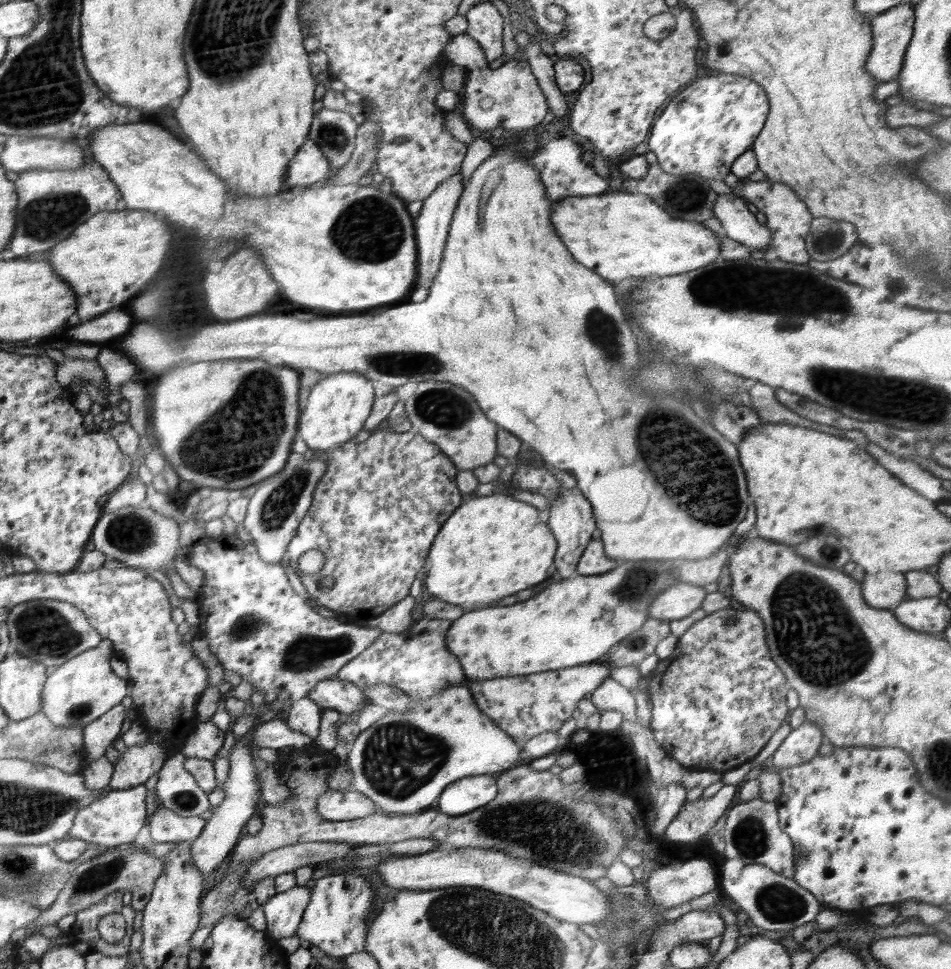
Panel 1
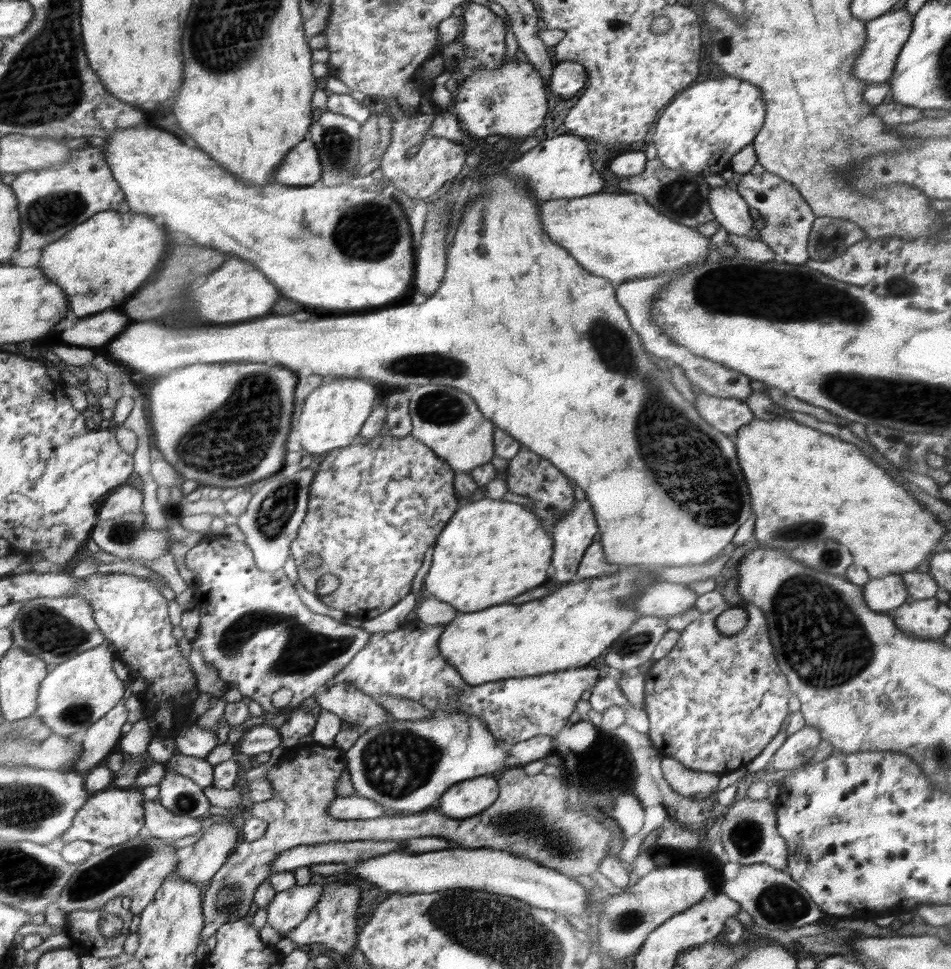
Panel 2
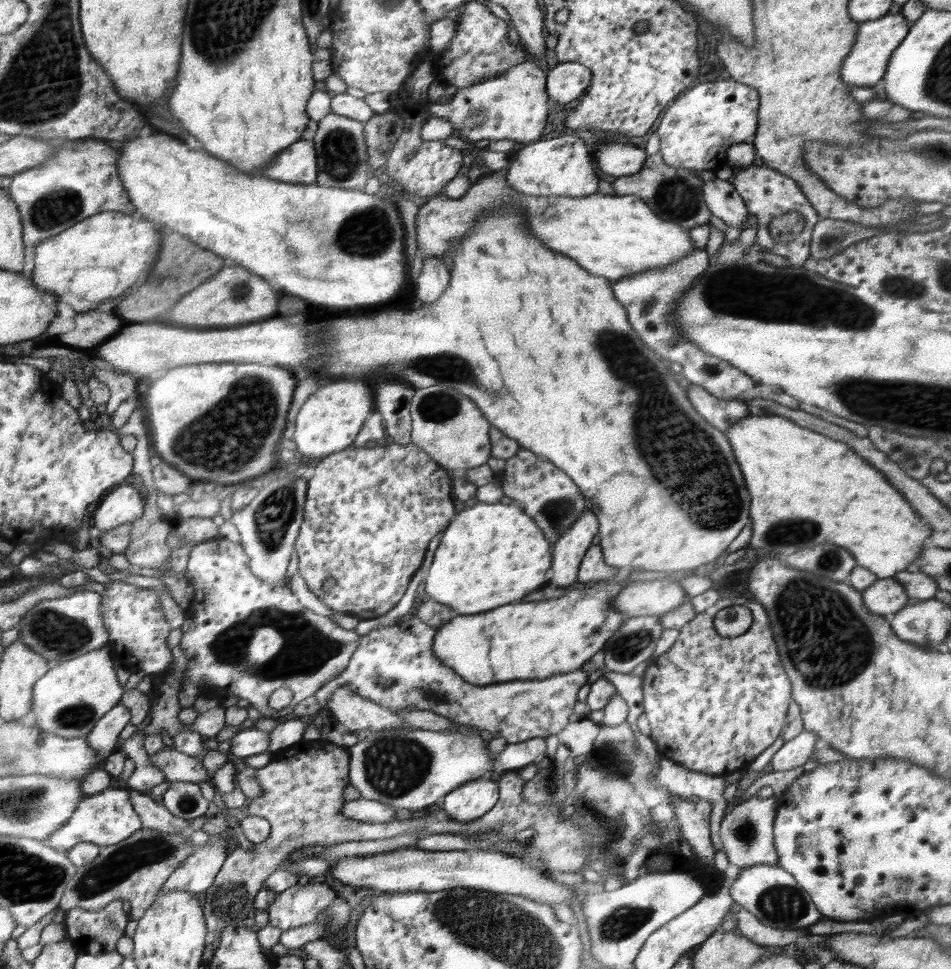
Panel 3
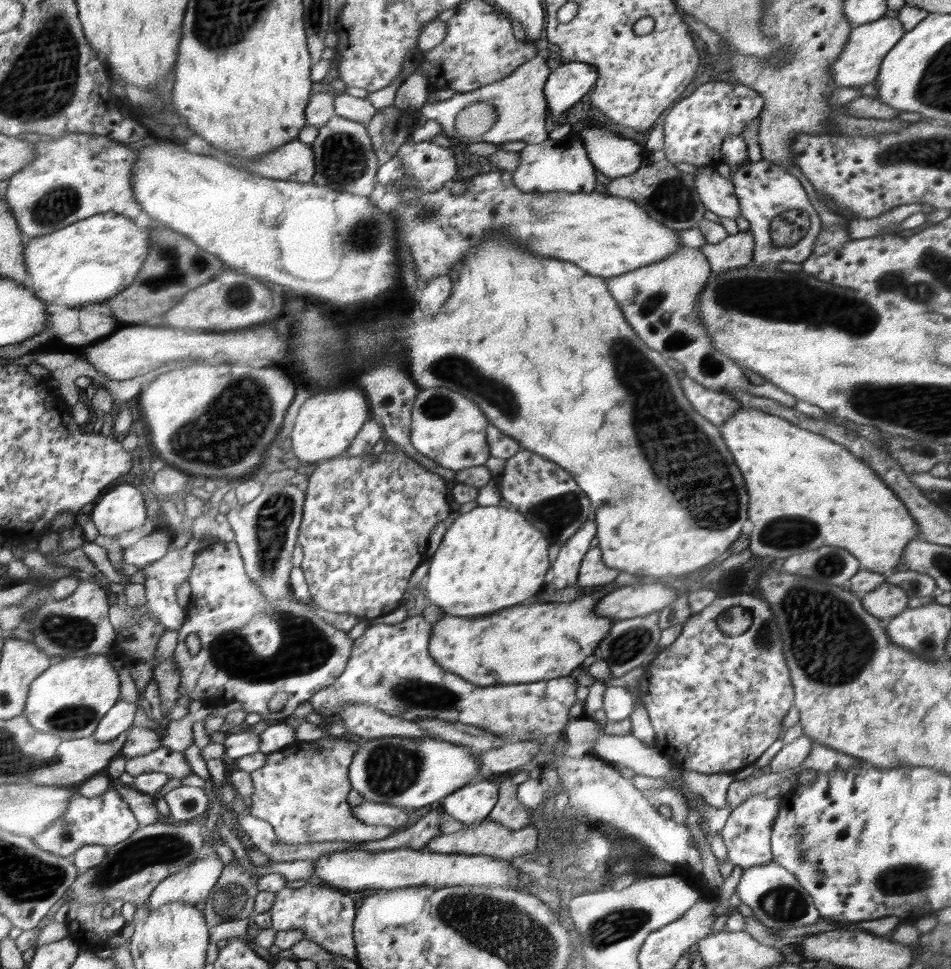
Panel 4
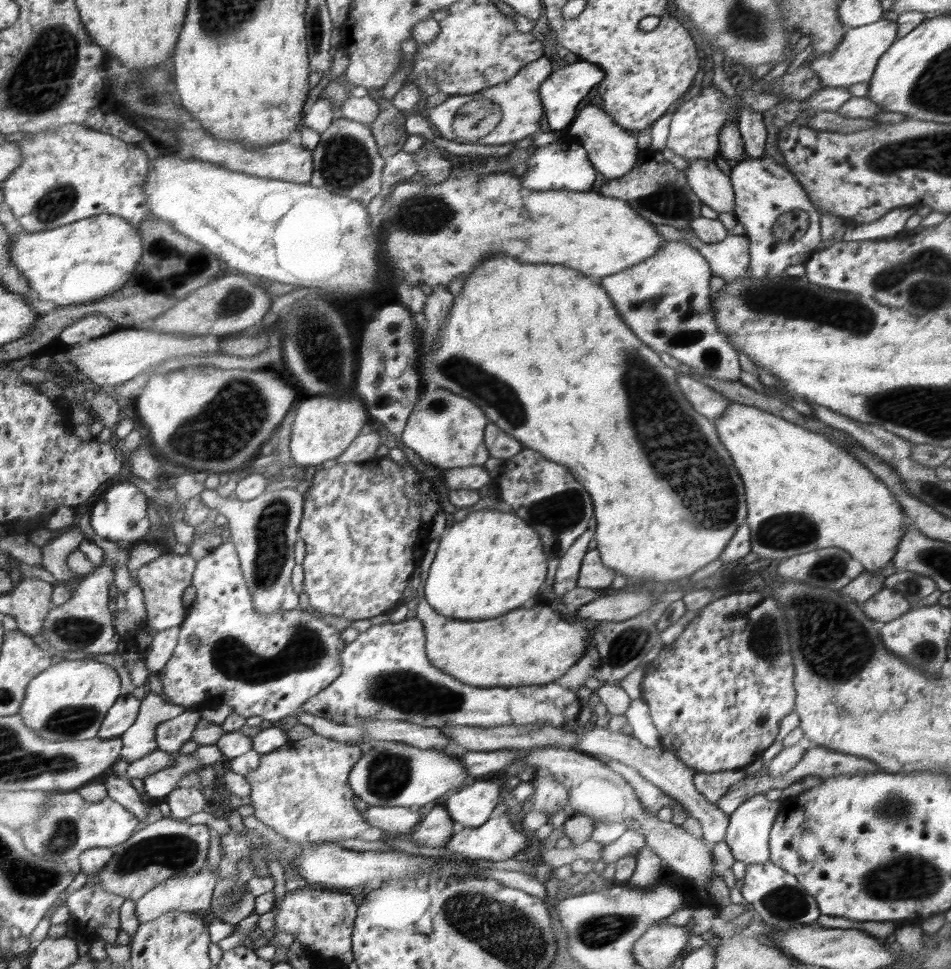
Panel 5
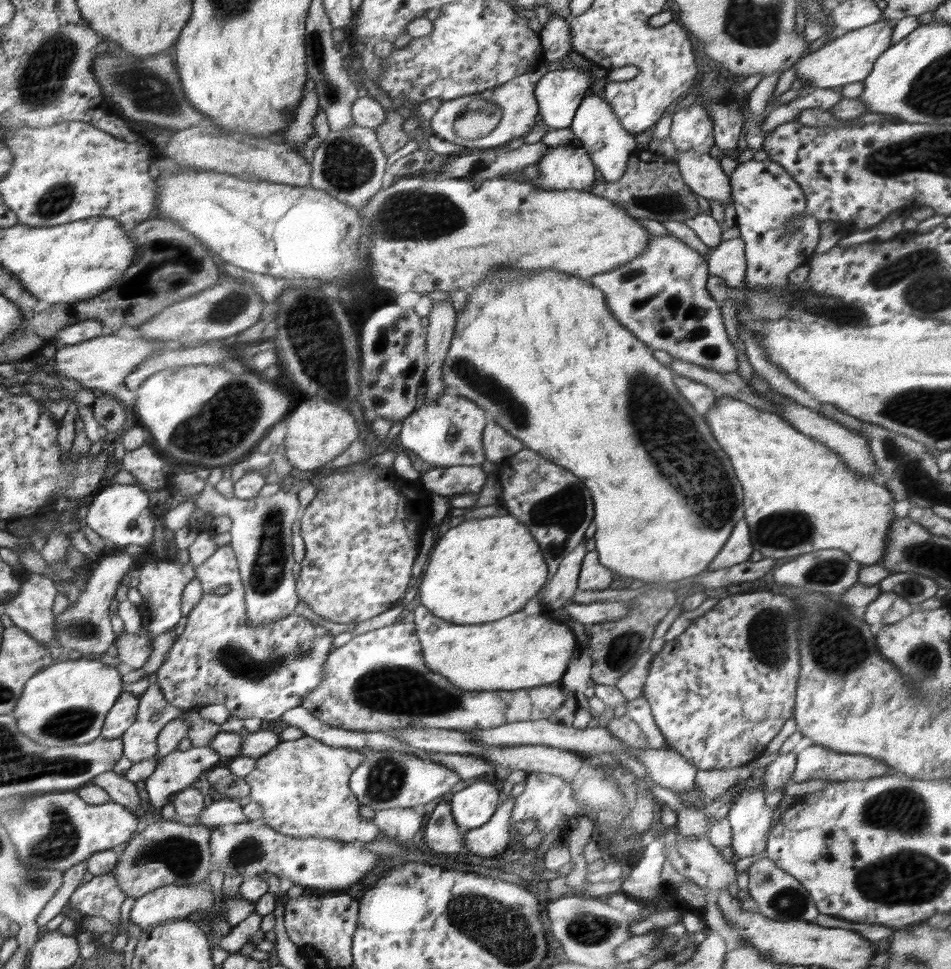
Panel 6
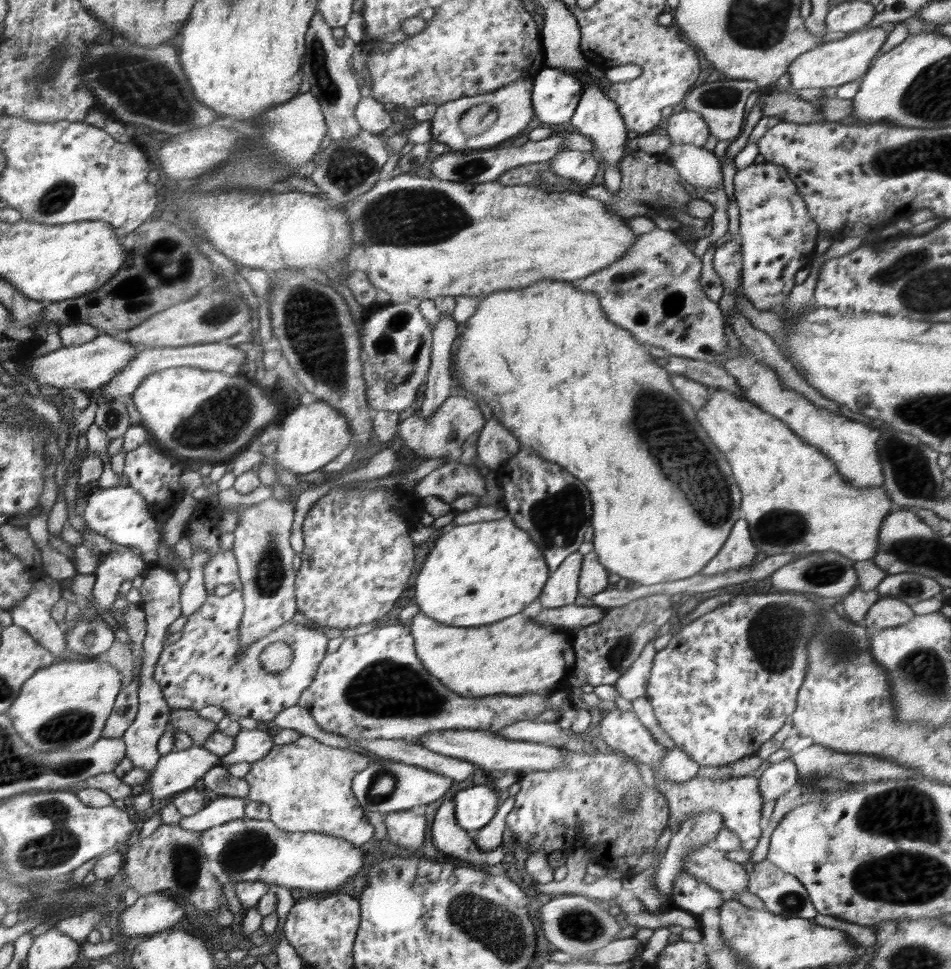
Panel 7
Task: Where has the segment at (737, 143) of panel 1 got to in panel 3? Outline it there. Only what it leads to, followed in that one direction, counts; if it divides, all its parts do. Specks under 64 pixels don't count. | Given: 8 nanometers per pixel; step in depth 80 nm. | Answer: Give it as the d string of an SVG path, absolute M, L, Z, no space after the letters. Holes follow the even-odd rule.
M736 79L716 80L699 83L692 90L685 91L673 101L655 132L660 137L660 154L663 161L671 167L684 167L690 170L717 171L728 162L728 150L732 145L747 142L759 127L759 92L751 86L746 86Z

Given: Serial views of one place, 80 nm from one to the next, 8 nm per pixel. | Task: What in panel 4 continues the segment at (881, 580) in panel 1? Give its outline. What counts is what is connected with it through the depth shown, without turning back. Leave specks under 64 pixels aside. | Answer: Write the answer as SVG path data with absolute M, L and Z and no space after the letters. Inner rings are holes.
M885 582L861 598L864 610L876 618L891 618L907 609L909 596L898 585Z

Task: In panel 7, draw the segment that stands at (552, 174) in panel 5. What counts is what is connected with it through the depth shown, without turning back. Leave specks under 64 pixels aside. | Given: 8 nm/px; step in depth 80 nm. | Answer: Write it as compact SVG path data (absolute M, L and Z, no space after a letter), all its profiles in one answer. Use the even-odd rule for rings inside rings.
M561 150L552 161L551 170L556 176L574 180L579 185L590 183L598 172L598 160L584 150Z

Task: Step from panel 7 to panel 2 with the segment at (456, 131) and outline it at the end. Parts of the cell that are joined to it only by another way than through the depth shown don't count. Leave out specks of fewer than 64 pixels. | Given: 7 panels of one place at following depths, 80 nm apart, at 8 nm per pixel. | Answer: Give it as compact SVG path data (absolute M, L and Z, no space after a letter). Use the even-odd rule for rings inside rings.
M514 59L496 70L475 70L460 84L449 111L455 113L461 128L470 137L530 136L544 124L548 108L547 92L548 88L533 64Z

